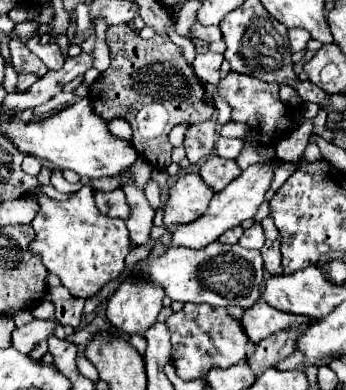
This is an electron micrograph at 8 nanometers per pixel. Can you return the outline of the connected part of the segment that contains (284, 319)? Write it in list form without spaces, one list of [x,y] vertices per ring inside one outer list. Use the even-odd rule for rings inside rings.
[[[257,302],[245,310],[241,324],[245,324],[245,332],[249,332],[249,340],[257,342],[287,328],[307,330],[313,324],[313,320],[309,316],[293,316],[287,312],[279,312],[275,308],[269,308],[269,304],[265,302]]]

